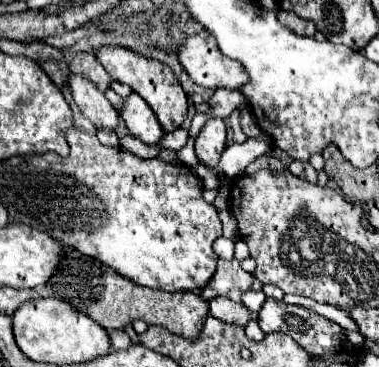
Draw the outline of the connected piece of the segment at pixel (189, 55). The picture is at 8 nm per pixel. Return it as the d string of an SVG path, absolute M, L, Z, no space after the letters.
M205 29L187 39L177 53L193 83L205 89L239 89L249 79L243 65L225 57L215 37Z

